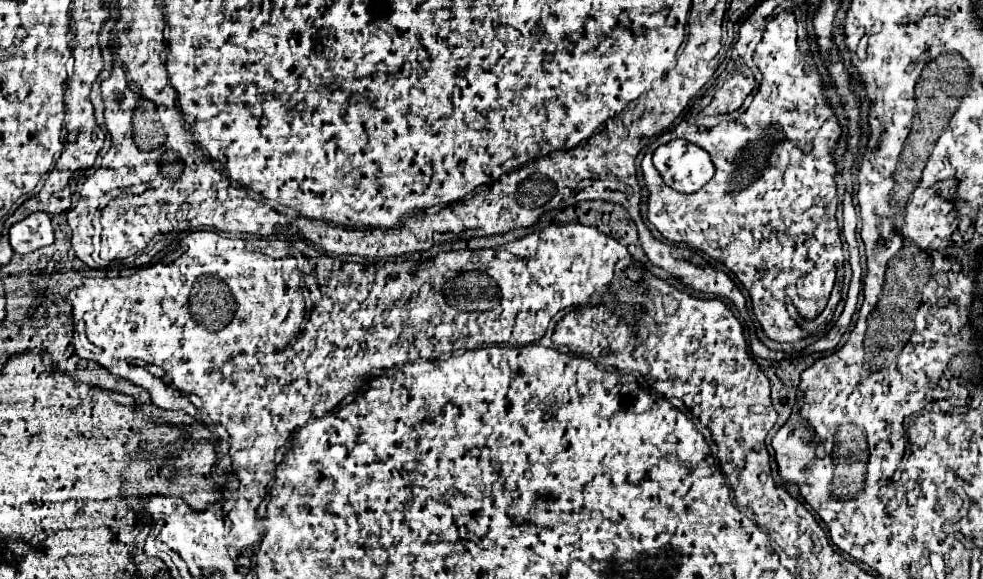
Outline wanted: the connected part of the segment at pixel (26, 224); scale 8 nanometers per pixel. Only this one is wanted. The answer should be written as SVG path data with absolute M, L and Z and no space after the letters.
M31 213L27 219L15 223L9 231L9 239L15 253L31 253L35 249L47 247L53 243L53 223L49 213Z

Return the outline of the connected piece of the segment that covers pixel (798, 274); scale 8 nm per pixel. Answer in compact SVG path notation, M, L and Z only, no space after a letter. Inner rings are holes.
M791 9L781 11L767 23L763 39L753 53L753 61L761 71L761 83L753 103L739 115L739 119L723 121L713 129L697 129L697 125L683 121L659 135L647 147L641 163L645 183L649 187L647 217L665 239L673 243L687 243L721 261L749 291L753 311L763 327L763 333L779 343L789 343L811 335L803 327L803 321L814 319L818 328L828 323L841 300L840 290L832 290L831 293L836 278L844 277L844 253L835 219L837 165L833 157L835 145L841 137L841 125L821 91L821 77L815 65L811 65L811 73L805 71L805 61L797 51L797 23ZM679 137L705 149L715 165L713 179L703 185L701 191L689 195L675 193L675 189L667 187L651 163L651 155L657 147ZM785 299L791 299L795 309L787 309Z

